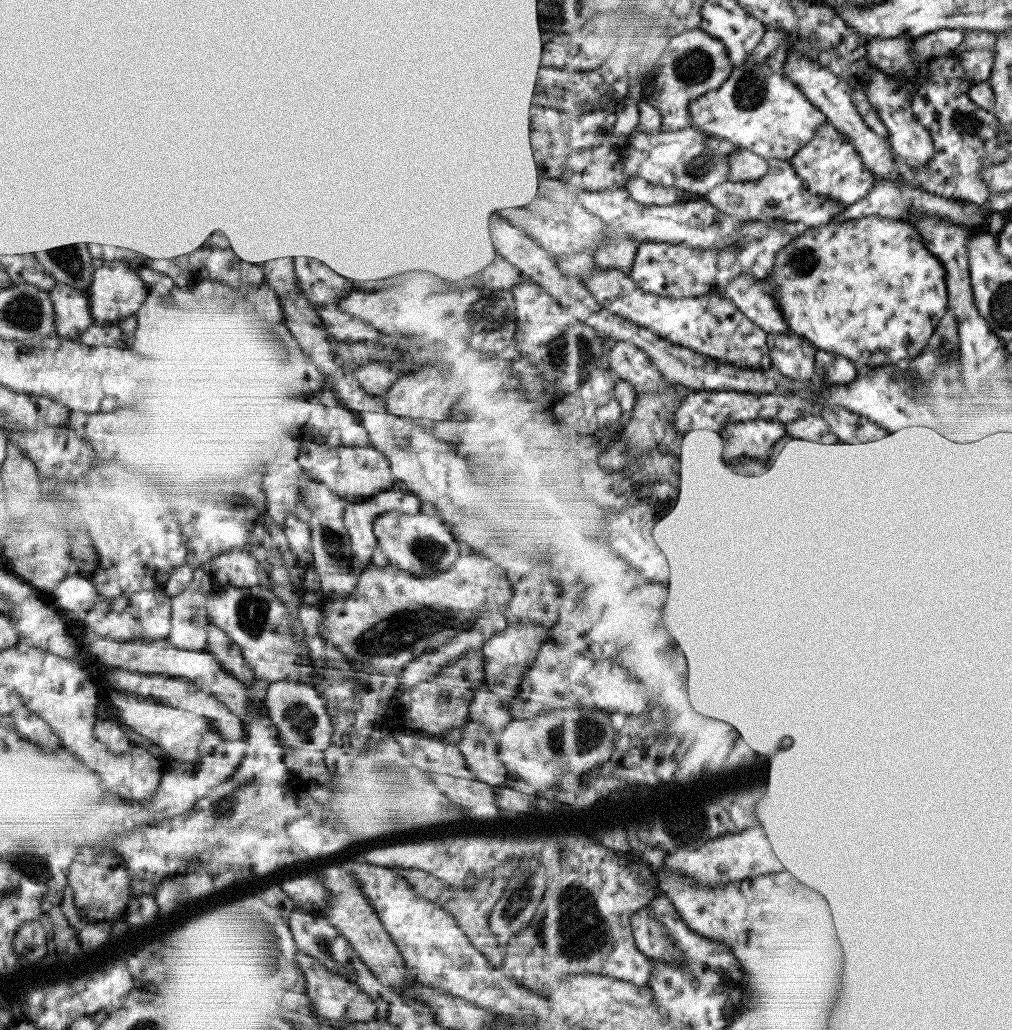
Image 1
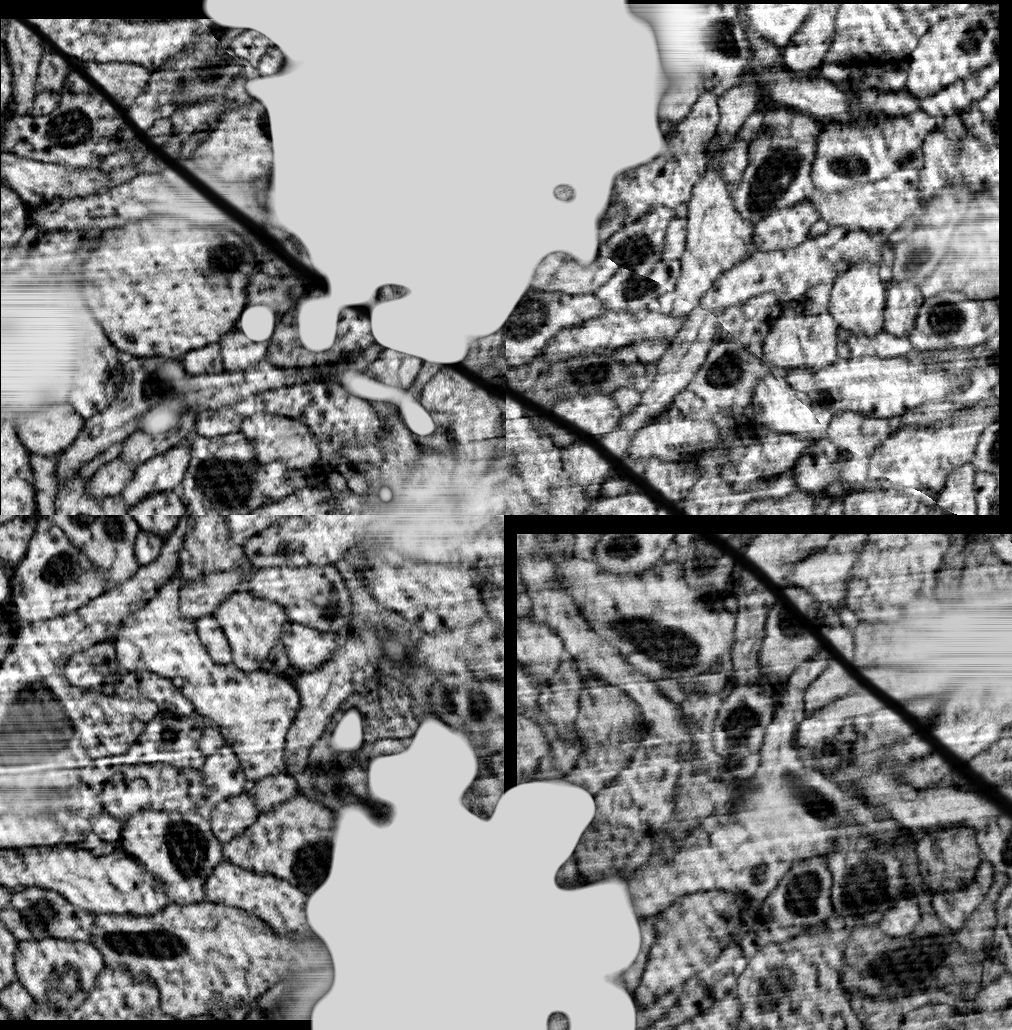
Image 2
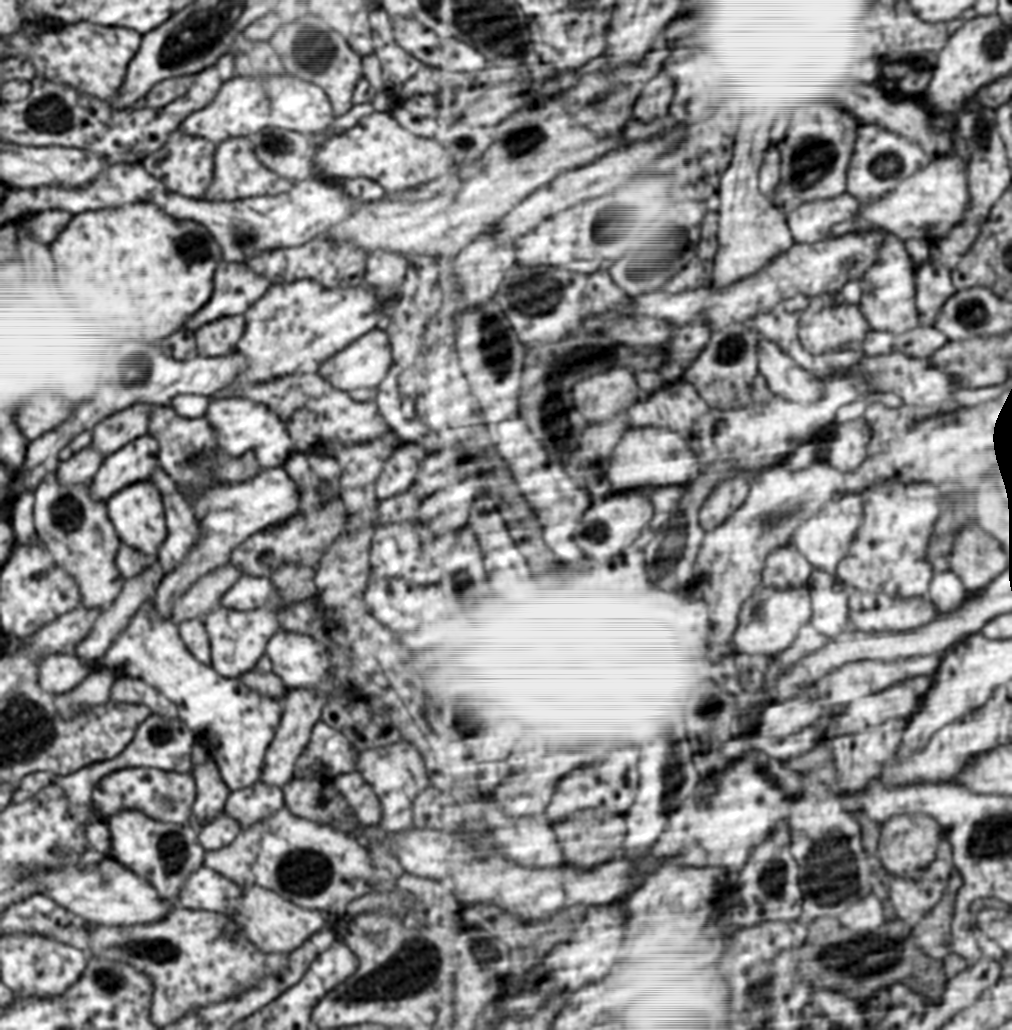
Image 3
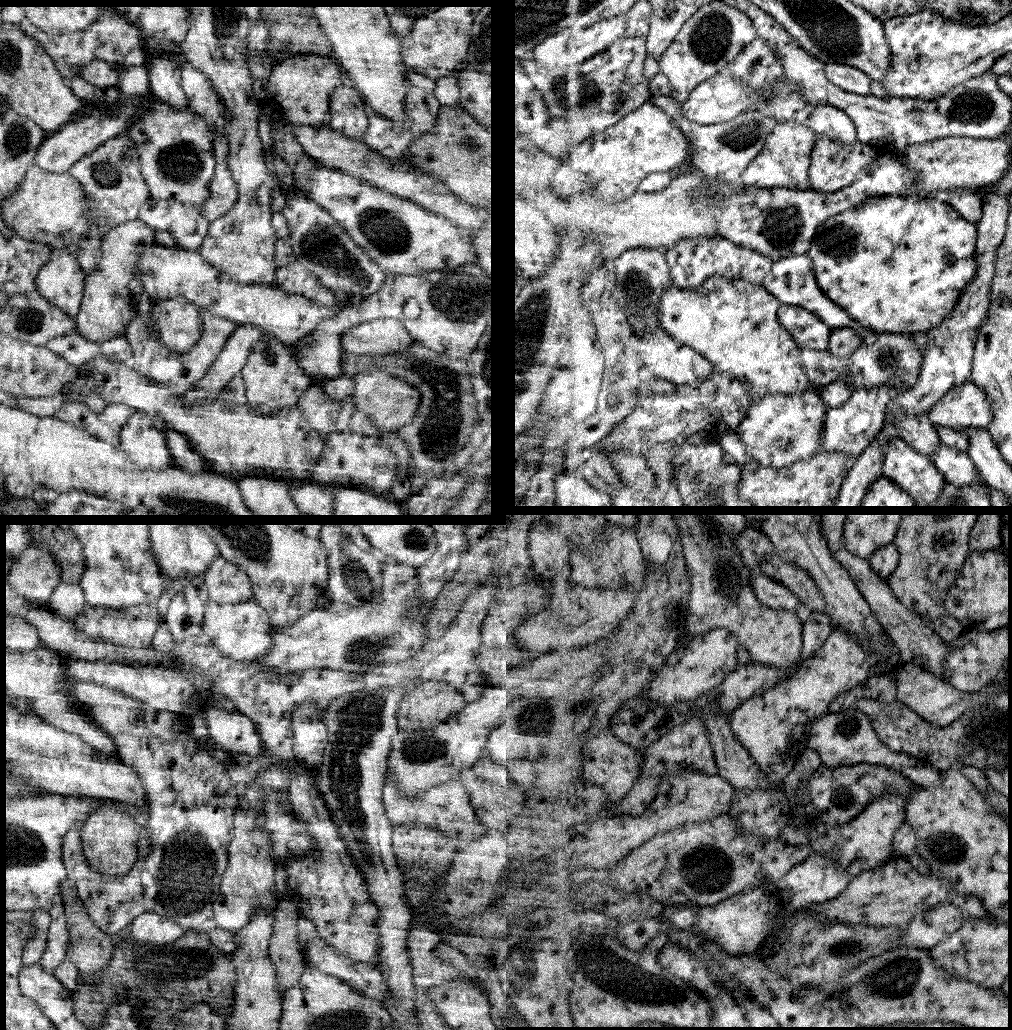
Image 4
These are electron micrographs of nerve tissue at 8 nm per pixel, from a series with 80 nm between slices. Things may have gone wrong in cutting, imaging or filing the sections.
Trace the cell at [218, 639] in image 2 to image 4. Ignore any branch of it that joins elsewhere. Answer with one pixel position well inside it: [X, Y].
[816, 629]

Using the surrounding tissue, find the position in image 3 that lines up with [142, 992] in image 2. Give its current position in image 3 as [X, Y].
[132, 997]

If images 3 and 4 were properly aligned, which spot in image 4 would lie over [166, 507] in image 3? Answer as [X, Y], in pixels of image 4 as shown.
[853, 497]

